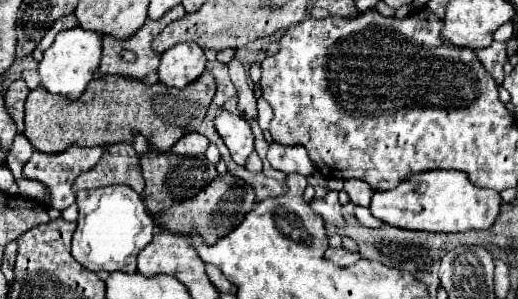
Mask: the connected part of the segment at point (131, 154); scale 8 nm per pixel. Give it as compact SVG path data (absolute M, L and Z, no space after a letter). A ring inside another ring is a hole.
M131 144L109 146L101 162L95 168L83 172L75 180L73 190L91 190L91 188L103 188L111 184L125 184L131 186L137 194L143 194L145 182L141 178L139 156Z

